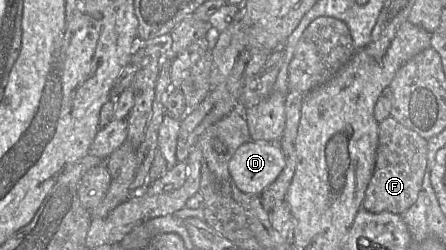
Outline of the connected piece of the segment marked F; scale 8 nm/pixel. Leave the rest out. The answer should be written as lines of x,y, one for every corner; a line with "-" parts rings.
387,117
378,125
378,146
373,175
365,191
362,208
375,214
390,212
401,215
417,200
422,187
427,166
428,142
416,132
404,127
392,117

